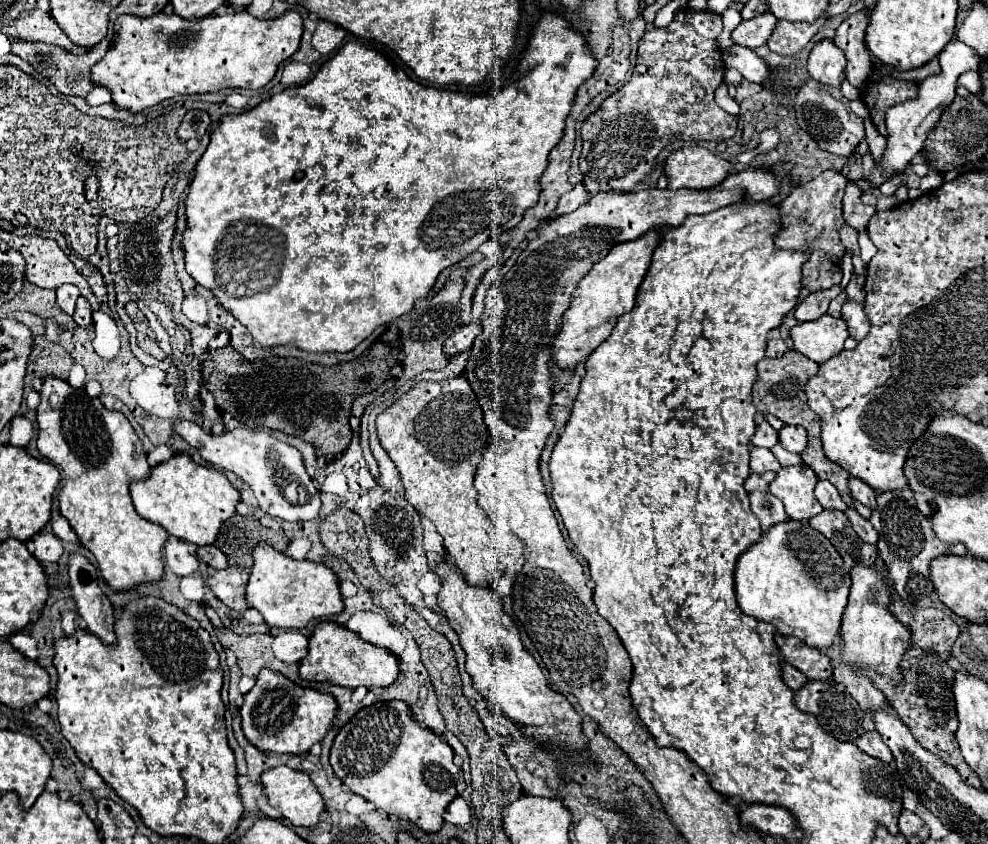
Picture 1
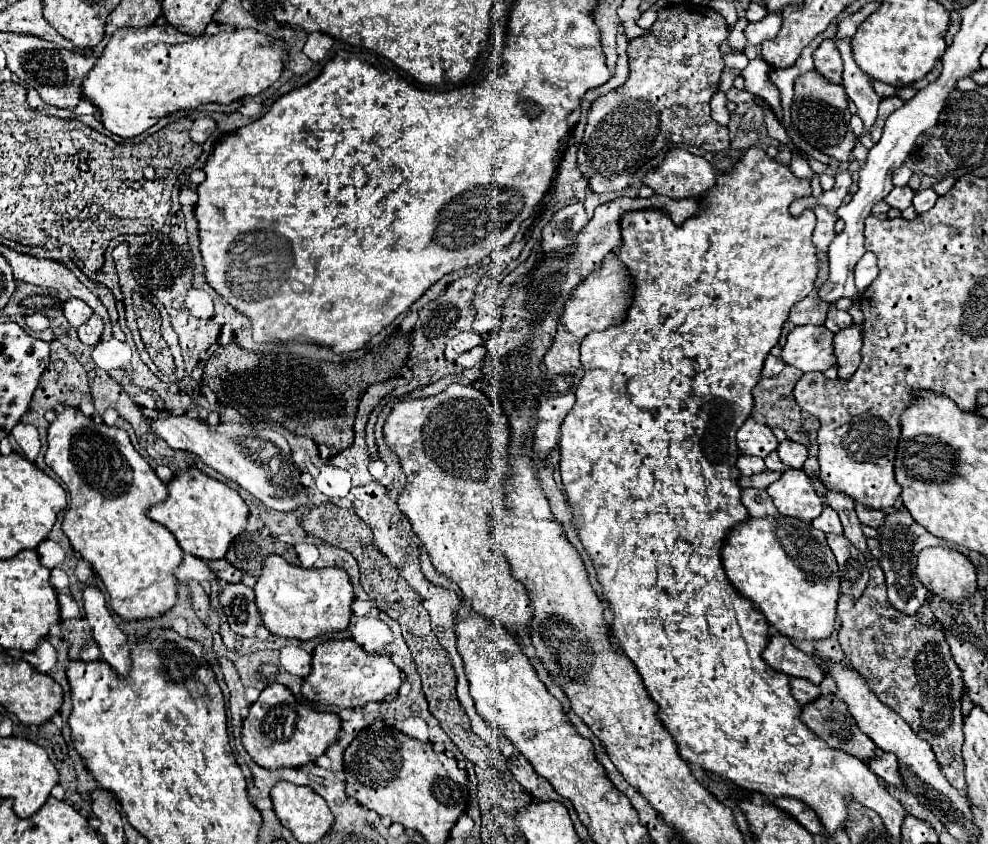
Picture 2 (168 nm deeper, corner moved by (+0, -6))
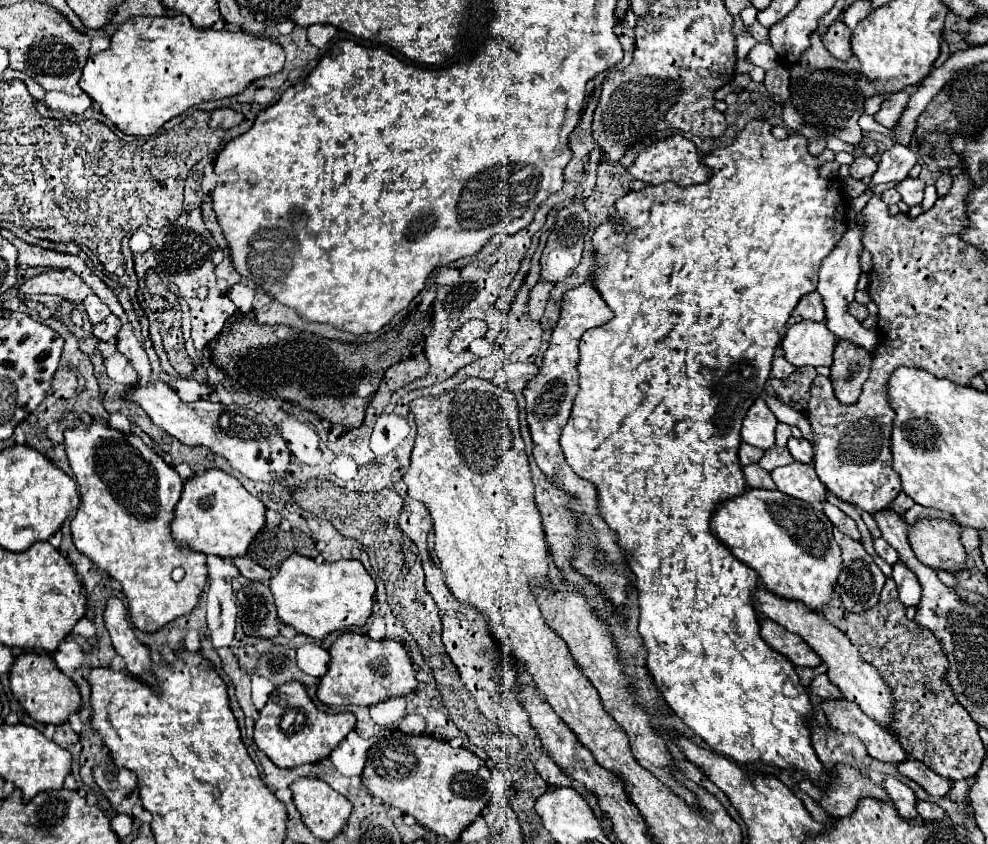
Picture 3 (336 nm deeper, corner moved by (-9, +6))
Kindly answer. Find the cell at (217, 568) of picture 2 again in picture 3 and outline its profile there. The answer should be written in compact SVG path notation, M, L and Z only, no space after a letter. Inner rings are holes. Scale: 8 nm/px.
M240 556L240 558L234 558L232 564L240 570L240 574L246 578L246 580L270 580L270 572L258 564L254 564L250 558L246 556Z

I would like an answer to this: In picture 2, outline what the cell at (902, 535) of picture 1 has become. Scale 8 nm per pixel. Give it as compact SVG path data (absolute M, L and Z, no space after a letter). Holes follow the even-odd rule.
M889 510L883 528L879 528L879 534L883 536L881 540L881 568L885 572L885 584L887 584L887 598L893 604L893 608L897 608L903 614L913 616L927 600L927 588L917 580L915 576L915 564L917 564L917 552L921 552L923 548L929 546L949 546L961 552L965 556L969 556L969 550L963 546L955 546L953 542L941 540L937 536L933 536L931 532L927 532L925 528L921 528L907 510Z

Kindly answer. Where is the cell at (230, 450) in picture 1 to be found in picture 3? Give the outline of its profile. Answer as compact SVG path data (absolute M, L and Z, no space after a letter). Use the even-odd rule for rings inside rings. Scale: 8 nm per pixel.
M152 382L146 386L136 386L128 390L128 398L138 402L140 408L150 416L150 420L166 430L170 436L178 438L186 446L206 446L214 454L224 456L234 470L242 472L246 478L256 482L284 482L290 476L290 462L292 452L288 450L286 440L278 432L278 426L266 416L258 414L250 408L230 404L224 406L220 402L210 400L196 400L196 402L182 402L174 390L170 390L164 382Z

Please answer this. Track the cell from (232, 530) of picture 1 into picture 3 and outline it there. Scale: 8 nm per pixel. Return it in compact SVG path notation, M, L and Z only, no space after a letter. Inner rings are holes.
M266 524L252 540L246 556L274 574L280 568L282 560L286 560L292 552L298 552L310 558L318 556L316 544L310 536L294 530L284 532L280 526Z

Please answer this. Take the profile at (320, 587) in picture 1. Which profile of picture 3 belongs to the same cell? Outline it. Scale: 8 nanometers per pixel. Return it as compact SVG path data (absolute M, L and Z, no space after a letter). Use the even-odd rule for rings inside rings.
M296 552L282 562L268 584L274 594L280 620L294 626L300 634L316 640L348 626L362 626L372 614L372 598L376 592L376 584L362 562L338 560L318 564L314 558L306 558Z

